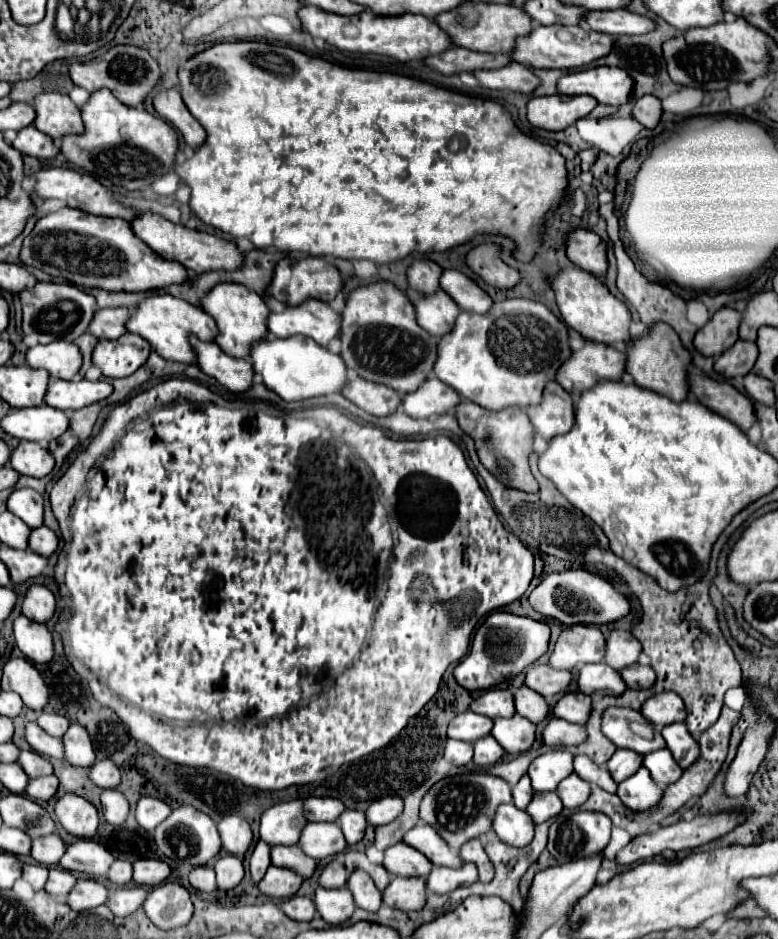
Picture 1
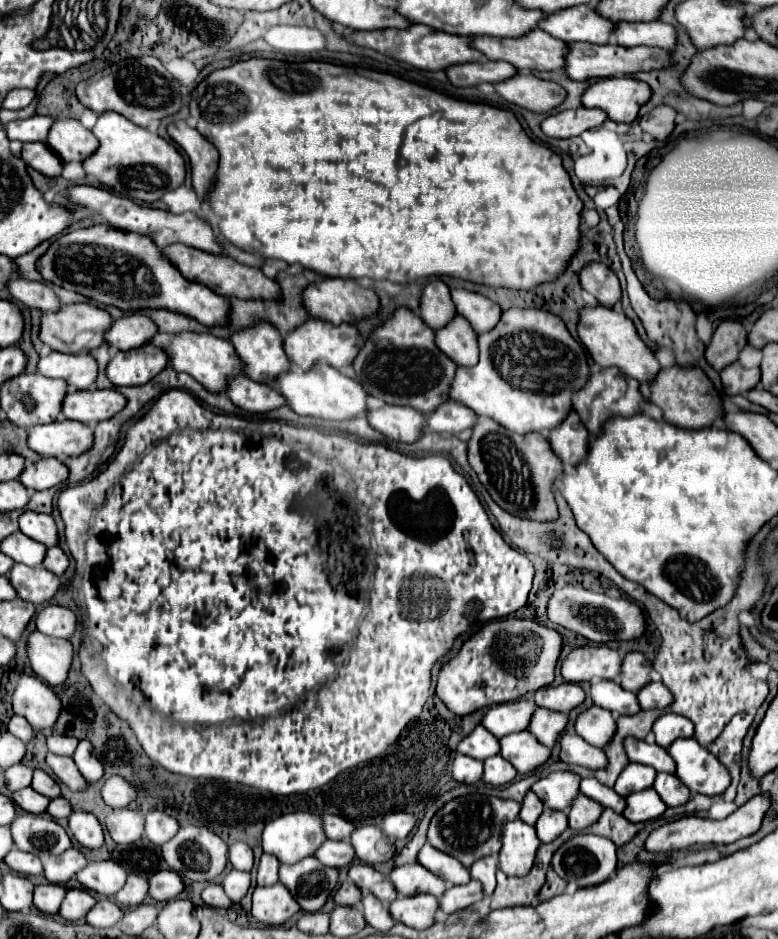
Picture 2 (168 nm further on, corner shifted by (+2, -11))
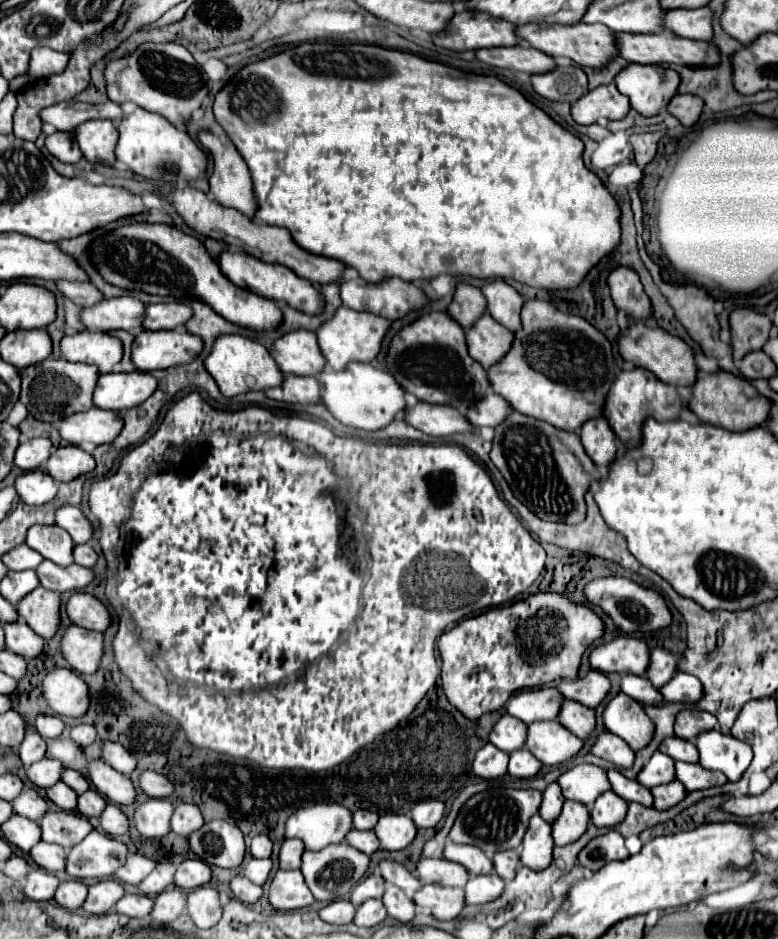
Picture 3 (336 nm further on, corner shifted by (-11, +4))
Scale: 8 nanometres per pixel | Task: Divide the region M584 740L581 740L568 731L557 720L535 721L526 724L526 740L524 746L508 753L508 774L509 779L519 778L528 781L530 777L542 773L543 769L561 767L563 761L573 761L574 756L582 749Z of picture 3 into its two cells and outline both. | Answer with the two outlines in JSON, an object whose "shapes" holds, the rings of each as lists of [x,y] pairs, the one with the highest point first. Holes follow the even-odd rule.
{"shapes":[[[[557,720],[535,721],[526,724],[526,740],[523,748],[528,749],[541,761],[545,769],[561,767],[563,761],[573,761],[582,749],[581,740],[568,731]]],[[[519,748],[508,753],[508,774],[509,779],[519,778],[520,780],[528,781],[530,777],[542,773],[544,767],[539,759],[535,758],[533,753],[528,749]]]]}

